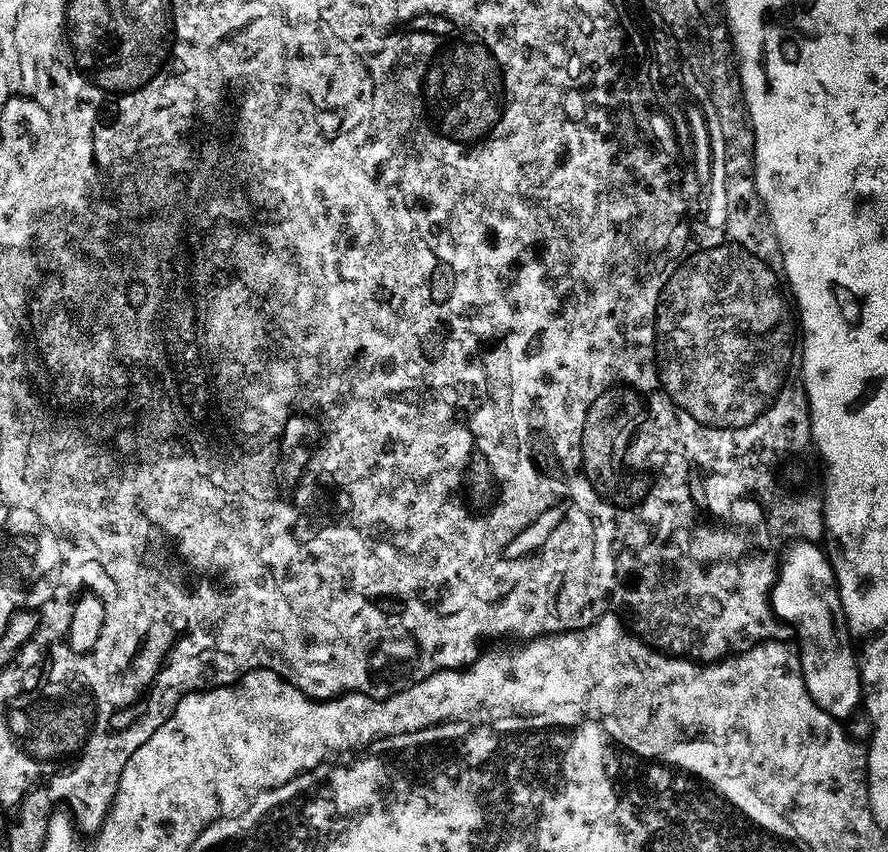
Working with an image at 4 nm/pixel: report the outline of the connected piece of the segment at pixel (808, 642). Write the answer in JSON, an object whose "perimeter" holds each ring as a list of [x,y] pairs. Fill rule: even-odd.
{"perimeter":[[[811,540],[789,543],[779,557],[770,599],[777,618],[789,624],[795,639],[800,639],[798,651],[802,678],[810,698],[814,698],[816,705],[826,714],[838,721],[847,721],[847,716],[861,707],[862,681],[858,652],[848,632],[836,575],[827,551]]]}

